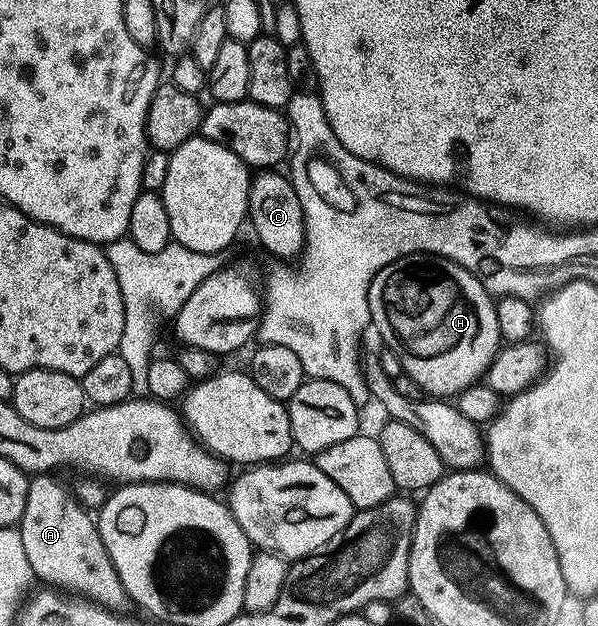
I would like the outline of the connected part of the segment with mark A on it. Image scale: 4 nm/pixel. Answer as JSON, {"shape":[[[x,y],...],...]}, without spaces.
{"shape":[[[37,474],[30,479],[27,510],[23,510],[19,525],[34,577],[45,583],[42,585],[80,596],[92,604],[101,604],[110,610],[124,609],[127,604],[125,587],[119,582],[119,574],[103,546],[94,517],[55,477],[53,474]]]}

